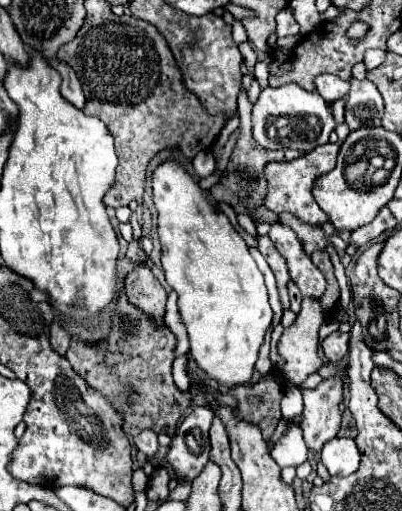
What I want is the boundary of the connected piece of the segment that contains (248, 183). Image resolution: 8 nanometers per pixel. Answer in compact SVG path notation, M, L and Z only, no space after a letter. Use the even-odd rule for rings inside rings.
M241 90L237 97L237 112L240 118L240 136L237 141L237 147L229 159L229 165L227 165L227 171L225 175L221 177L219 185L213 185L211 187L211 195L213 199L217 201L225 201L229 203L231 207L235 207L237 211L245 211L245 203L247 205L263 205L263 197L267 193L267 181L263 177L263 167L269 163L269 161L291 161L295 157L301 157L303 153L301 151L293 151L293 149L279 149L279 151L271 151L271 149L265 149L265 147L259 147L251 135L251 112L252 104L248 100L247 92Z

